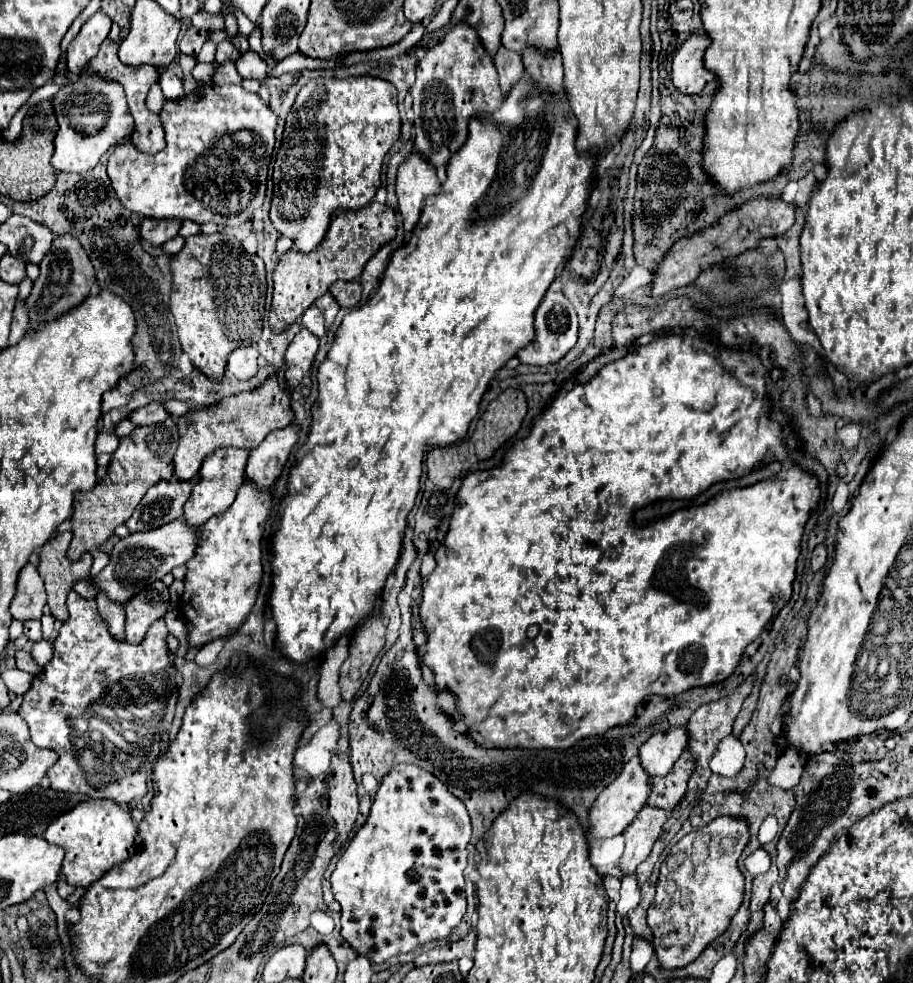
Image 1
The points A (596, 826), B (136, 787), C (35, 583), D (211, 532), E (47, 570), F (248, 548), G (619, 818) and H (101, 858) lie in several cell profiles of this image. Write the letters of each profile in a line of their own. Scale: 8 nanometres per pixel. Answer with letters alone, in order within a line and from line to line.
A G
B
C
D F
E
H

